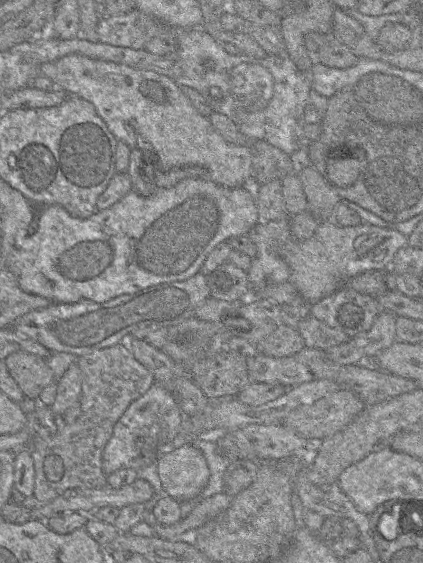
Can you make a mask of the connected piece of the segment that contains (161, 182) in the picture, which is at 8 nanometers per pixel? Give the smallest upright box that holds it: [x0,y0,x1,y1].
[39,54,259,200]

